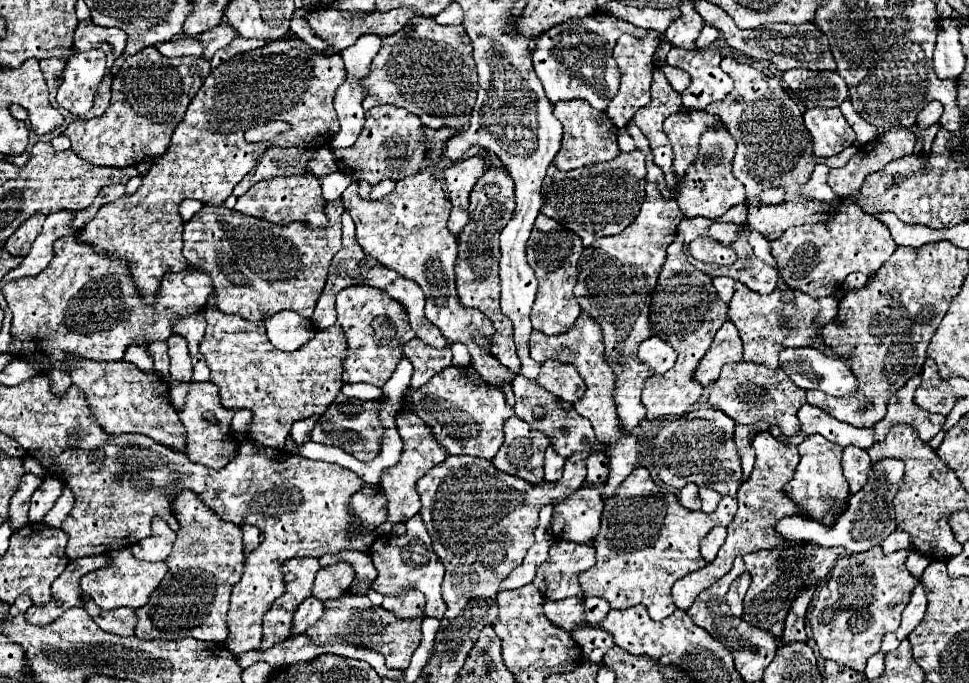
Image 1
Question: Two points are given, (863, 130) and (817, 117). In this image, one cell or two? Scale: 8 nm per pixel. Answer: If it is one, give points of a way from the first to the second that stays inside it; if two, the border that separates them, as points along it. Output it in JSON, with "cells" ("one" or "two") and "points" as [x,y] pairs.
{"cells":"two","points":[[840,107],[844,118],[846,118],[852,130],[856,133],[856,144]]}

